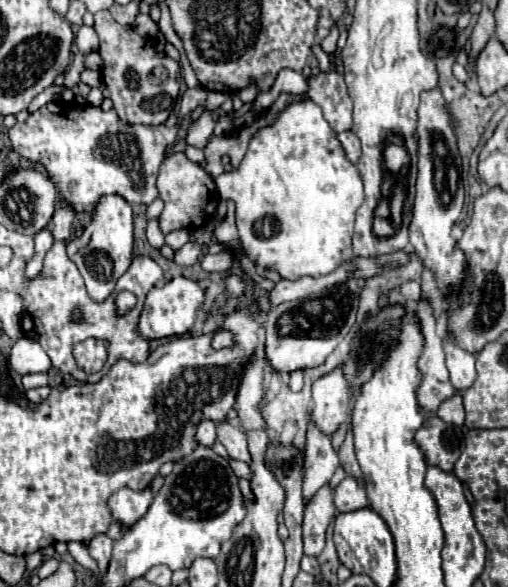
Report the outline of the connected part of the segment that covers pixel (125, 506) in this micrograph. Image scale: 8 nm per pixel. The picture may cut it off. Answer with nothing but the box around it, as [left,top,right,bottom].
[107,488,153,540]

